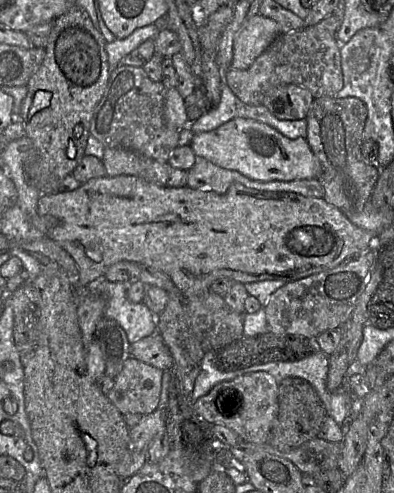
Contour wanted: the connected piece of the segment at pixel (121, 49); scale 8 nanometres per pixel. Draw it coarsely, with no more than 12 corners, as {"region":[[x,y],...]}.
{"region":[[155,24],[105,43],[109,73],[159,31]]}

